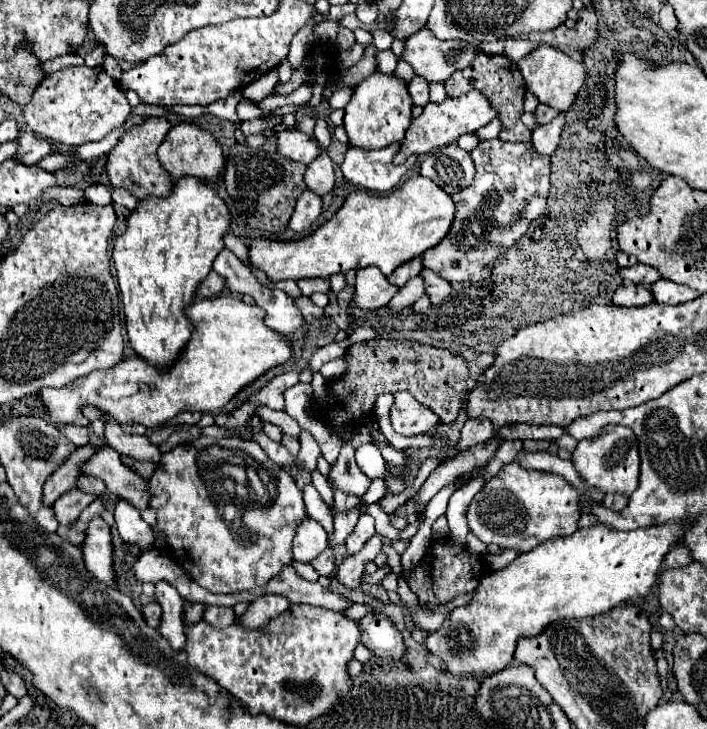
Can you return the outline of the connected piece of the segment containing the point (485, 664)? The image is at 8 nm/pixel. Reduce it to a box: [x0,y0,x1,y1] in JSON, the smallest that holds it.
[426,522,686,680]

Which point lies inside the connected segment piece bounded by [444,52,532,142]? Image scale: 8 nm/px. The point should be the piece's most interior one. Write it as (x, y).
(497, 77)

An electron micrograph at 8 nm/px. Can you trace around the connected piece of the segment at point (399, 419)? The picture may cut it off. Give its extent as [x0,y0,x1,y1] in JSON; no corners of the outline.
[390,392,438,436]

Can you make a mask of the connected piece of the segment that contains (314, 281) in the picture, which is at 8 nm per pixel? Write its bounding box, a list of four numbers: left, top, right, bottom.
[296,278,330,296]

